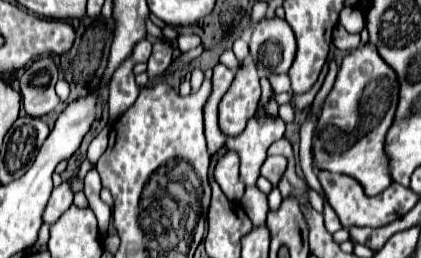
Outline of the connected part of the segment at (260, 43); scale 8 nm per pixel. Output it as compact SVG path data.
M282 19L260 21L250 39L250 55L260 75L288 73L296 55L296 39L290 25Z

